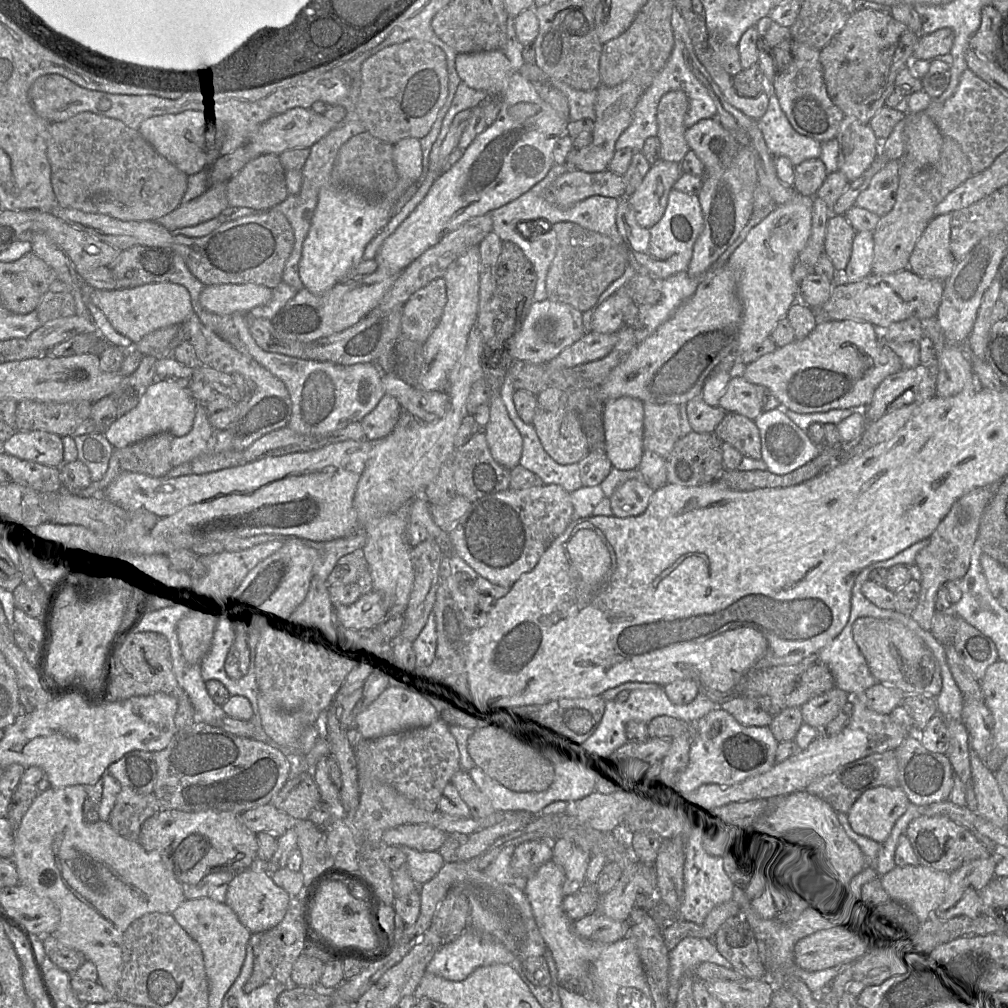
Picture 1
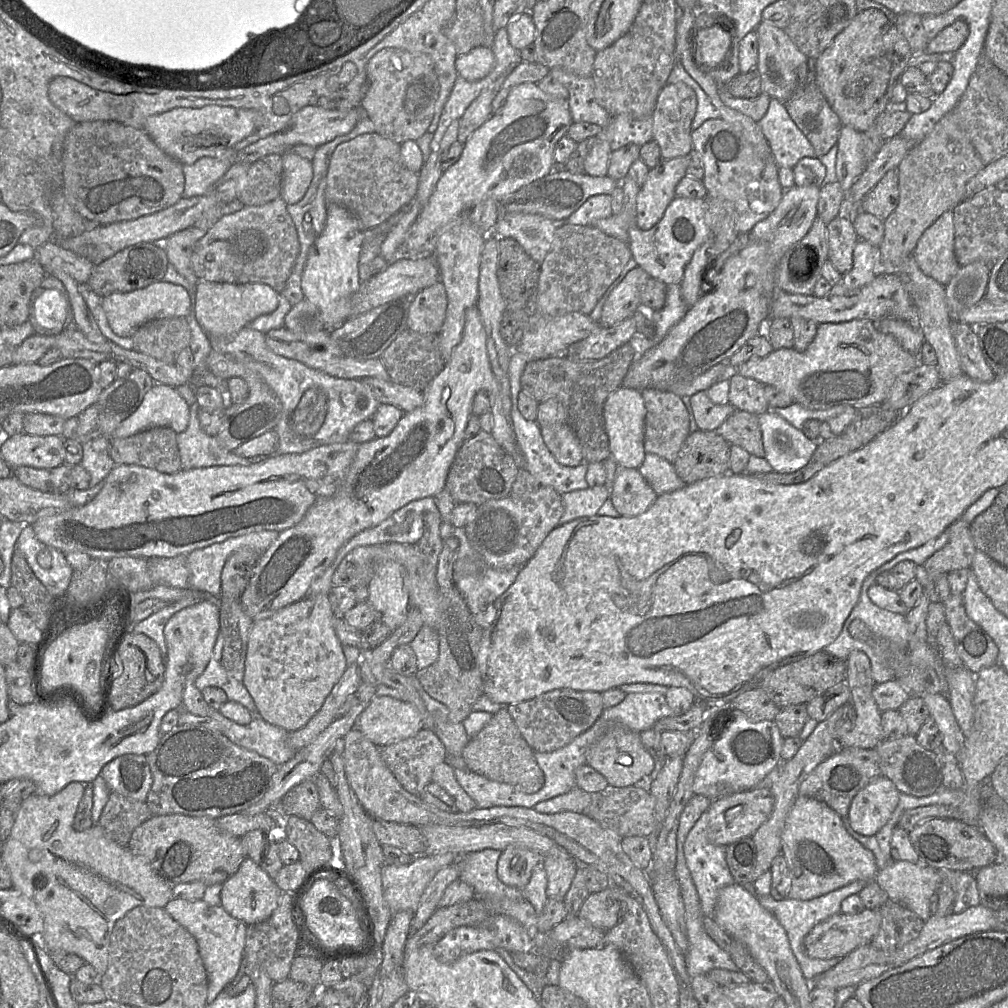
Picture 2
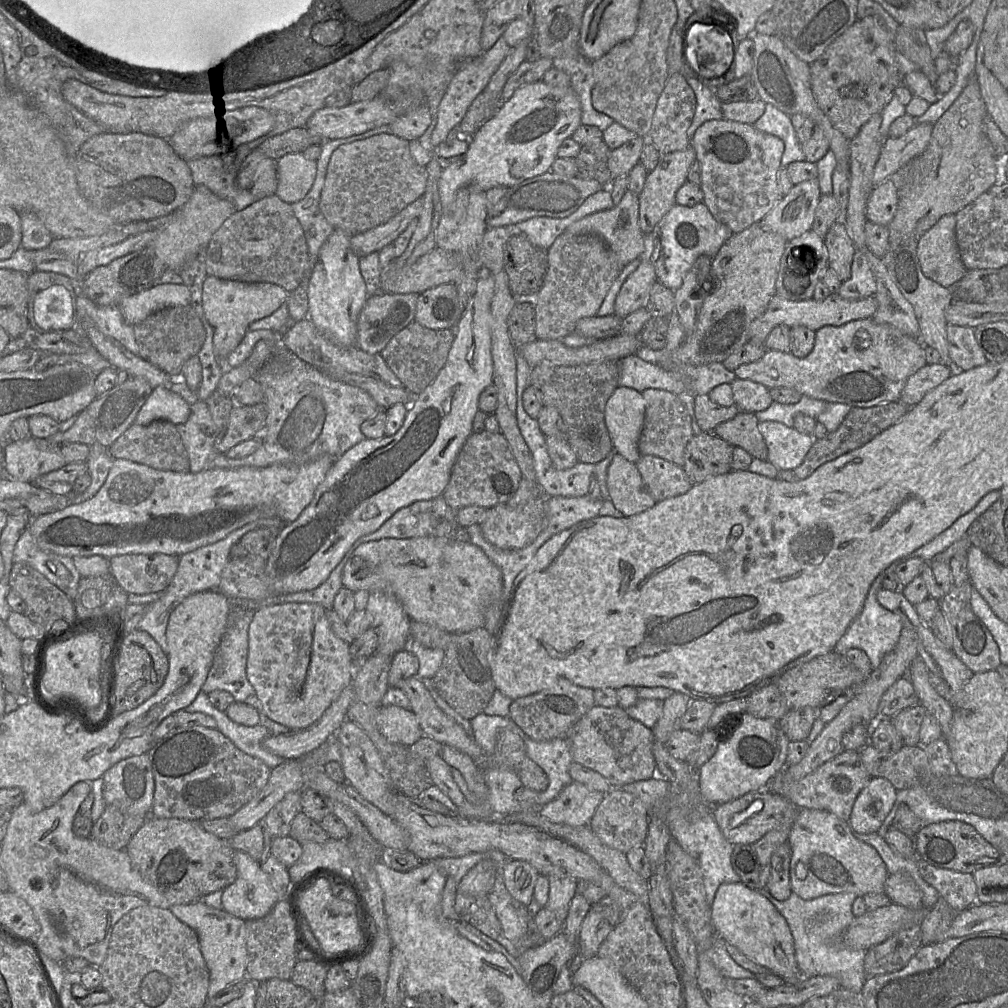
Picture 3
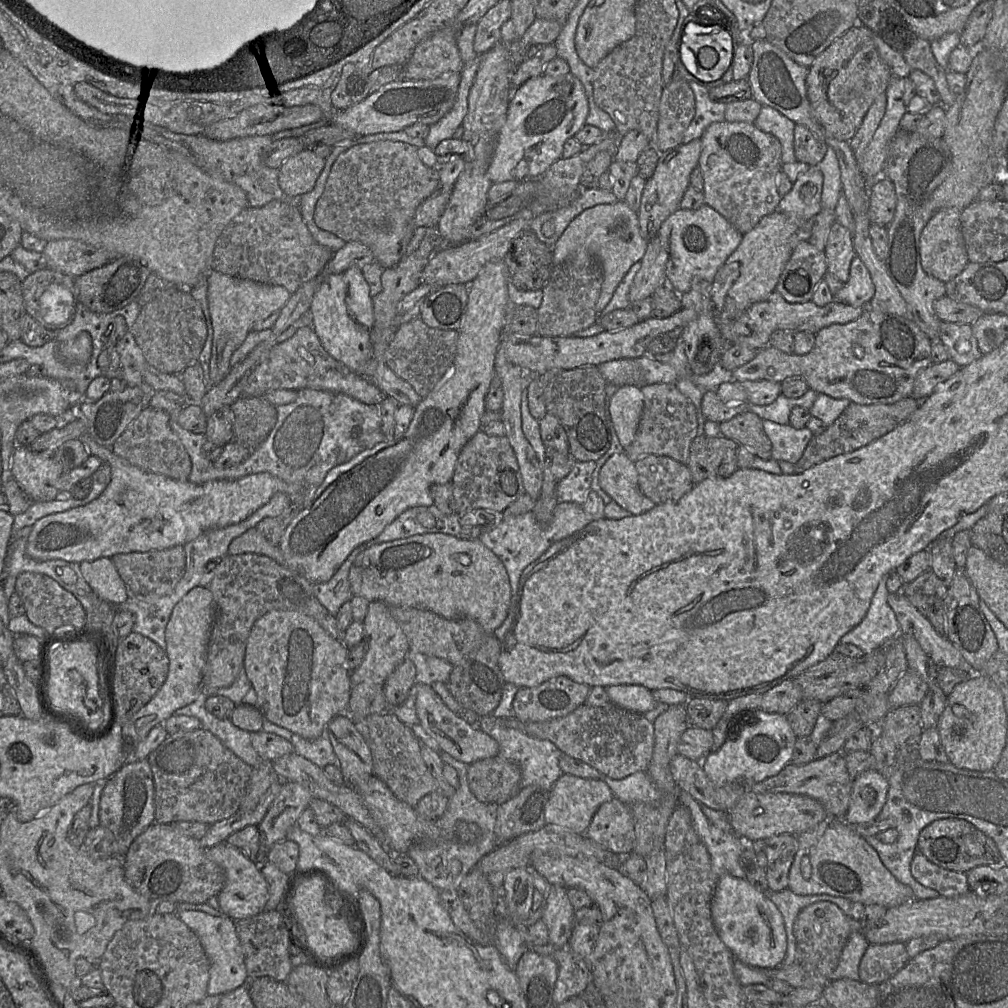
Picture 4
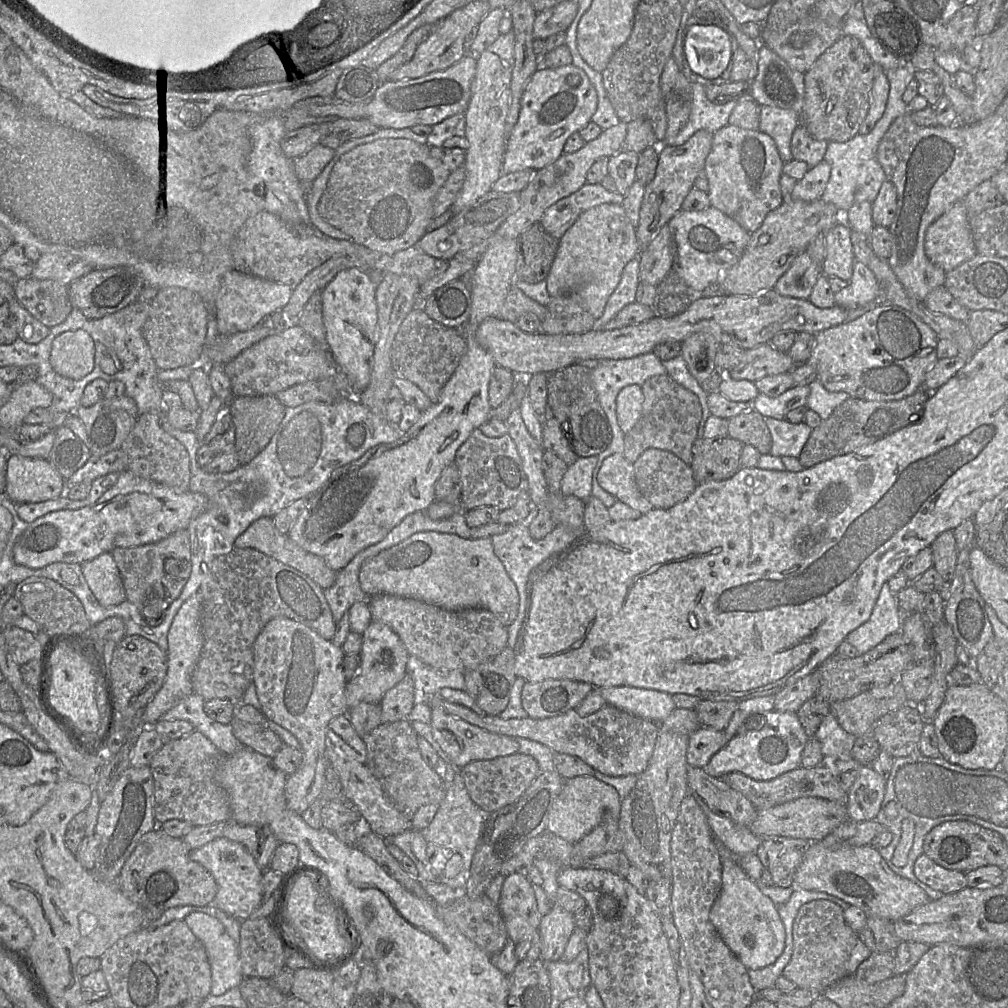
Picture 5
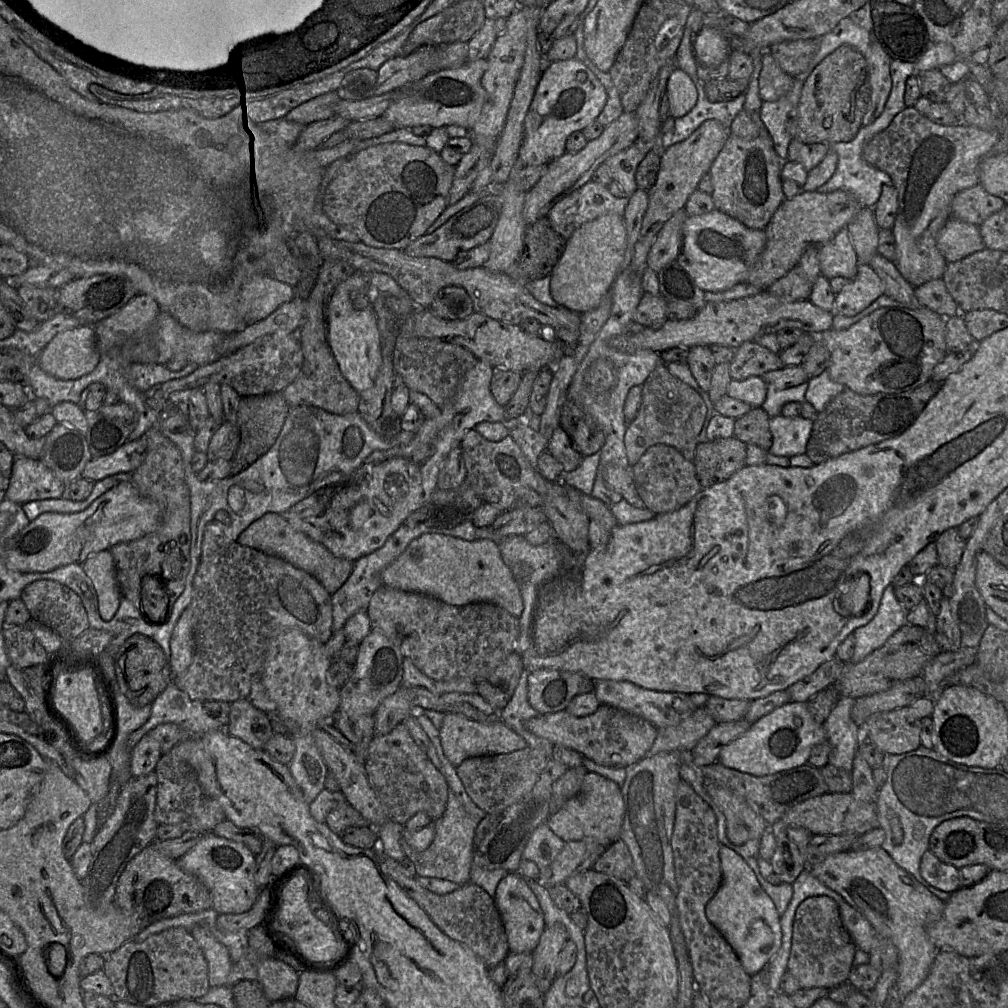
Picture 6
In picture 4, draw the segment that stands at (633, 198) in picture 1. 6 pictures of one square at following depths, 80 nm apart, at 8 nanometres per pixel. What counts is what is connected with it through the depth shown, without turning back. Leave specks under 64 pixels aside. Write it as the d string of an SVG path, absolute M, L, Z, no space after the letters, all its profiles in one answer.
M701 139L661 152L653 175L646 180L638 210L640 233L646 240L657 236L662 223L680 208L683 195L690 185L690 174L698 166L702 149Z

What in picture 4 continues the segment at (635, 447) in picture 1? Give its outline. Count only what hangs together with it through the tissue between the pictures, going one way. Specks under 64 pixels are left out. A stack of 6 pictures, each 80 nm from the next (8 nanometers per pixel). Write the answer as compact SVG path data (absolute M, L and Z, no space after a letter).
M624 385L609 401L609 418L624 449L633 441L644 408L641 387Z

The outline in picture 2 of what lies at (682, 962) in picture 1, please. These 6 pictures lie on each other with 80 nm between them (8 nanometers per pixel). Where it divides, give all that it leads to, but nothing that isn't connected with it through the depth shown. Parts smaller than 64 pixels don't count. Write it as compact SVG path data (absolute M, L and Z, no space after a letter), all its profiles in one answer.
M676 842L676 870L675 874L681 885L681 892L684 900L686 910L686 925L689 947L684 954L685 963L687 965L688 973L691 978L697 975L707 974L713 969L724 969L729 971L741 971L732 960L731 956L725 952L720 946L707 934L703 927L703 918L710 917L704 915L700 908L700 902L696 887L693 883L690 871L686 865L683 847L678 848L677 856L677 842Z

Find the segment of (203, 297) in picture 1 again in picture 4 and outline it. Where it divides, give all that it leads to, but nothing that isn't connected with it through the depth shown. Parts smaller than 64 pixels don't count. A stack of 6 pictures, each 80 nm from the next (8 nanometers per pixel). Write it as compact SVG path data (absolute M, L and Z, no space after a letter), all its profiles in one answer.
M210 271L208 276L208 305L213 327L212 355L209 375L216 385L230 370L233 352L243 343L253 325L281 310L290 298L286 288L279 285L262 284Z

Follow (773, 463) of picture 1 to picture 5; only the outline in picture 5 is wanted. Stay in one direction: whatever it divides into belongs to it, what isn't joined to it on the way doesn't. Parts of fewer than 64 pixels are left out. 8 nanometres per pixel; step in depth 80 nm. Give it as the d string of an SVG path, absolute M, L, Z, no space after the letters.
M765 417L765 423L772 438L769 454L779 458L783 456L799 458L812 429L805 422L793 424L786 419L771 417Z

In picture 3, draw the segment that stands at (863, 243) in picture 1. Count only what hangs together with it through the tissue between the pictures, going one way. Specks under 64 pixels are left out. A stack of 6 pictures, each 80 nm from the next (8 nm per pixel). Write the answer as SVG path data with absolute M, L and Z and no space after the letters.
M856 250L849 279L841 282L838 294L845 299L862 299L873 296L876 282L865 254Z

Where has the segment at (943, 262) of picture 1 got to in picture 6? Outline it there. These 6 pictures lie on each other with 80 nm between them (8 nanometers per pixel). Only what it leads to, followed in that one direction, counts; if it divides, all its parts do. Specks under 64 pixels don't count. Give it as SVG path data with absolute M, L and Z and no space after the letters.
M950 217L937 235L937 247L947 263L985 248L977 225Z

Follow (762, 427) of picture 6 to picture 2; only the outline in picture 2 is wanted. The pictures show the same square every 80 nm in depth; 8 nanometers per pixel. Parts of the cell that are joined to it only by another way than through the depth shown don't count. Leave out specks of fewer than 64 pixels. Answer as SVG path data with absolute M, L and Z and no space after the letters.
M735 410L716 430L730 445L746 450L750 455L764 458L758 416Z

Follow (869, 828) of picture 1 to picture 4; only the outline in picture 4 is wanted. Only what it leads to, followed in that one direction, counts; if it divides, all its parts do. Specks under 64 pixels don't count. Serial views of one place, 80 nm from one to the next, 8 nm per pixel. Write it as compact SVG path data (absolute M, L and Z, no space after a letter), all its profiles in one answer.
M877 770L861 773L853 783L850 804L844 818L850 826L877 818L888 797L888 778Z

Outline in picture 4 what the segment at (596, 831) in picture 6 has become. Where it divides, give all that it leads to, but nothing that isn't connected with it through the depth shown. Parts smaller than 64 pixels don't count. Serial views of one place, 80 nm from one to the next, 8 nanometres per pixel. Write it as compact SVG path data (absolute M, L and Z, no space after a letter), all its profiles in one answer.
M563 774L550 791L545 807L545 824L554 825L585 835L599 807L615 797L606 782Z

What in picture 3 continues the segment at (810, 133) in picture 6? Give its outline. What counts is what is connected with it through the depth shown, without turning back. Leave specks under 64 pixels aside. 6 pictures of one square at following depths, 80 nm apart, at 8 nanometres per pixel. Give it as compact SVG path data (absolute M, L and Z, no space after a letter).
M875 17L860 18L810 64L811 89L817 105L849 141L872 115L882 112L895 88L902 84L894 38Z

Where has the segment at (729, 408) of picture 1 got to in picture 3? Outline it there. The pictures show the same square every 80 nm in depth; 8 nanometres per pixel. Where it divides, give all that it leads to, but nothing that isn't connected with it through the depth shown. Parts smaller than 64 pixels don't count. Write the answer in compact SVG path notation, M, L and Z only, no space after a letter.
M735 378L730 384L734 404L741 411L756 413L767 409L773 402L770 389L760 383Z

